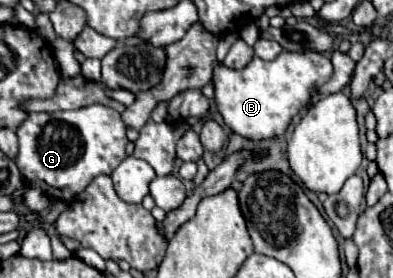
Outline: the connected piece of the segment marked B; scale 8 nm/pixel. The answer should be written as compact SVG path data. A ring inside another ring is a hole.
M282 51L274 61L254 57L244 69L228 69L222 63L214 65L214 103L224 117L224 123L238 135L250 141L280 137L286 133L292 119L310 103L310 95L332 77L332 63L318 51L294 53Z

